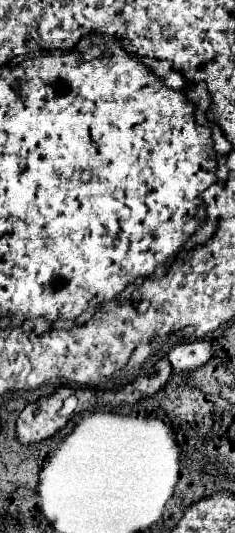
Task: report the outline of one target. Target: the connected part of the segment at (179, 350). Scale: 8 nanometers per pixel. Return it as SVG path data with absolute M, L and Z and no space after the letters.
M195 340L189 344L177 344L167 354L175 372L191 372L199 366L207 364L211 358L211 342L209 340Z

